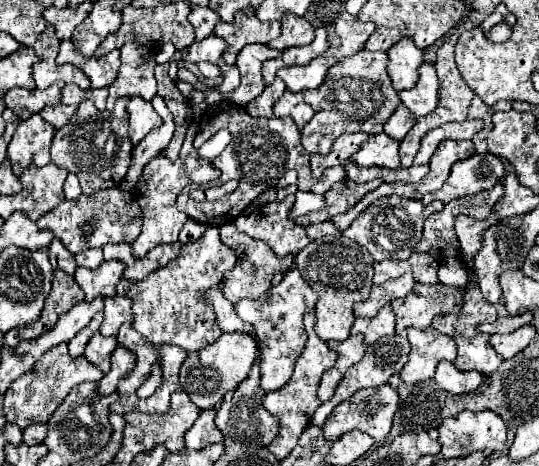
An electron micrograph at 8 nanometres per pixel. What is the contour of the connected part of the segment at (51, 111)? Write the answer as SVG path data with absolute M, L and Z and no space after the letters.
M53 104L53 106L45 106L39 114L45 122L53 124L55 128L63 128L65 122L69 122L69 118L73 116L75 106L65 106L65 104Z

